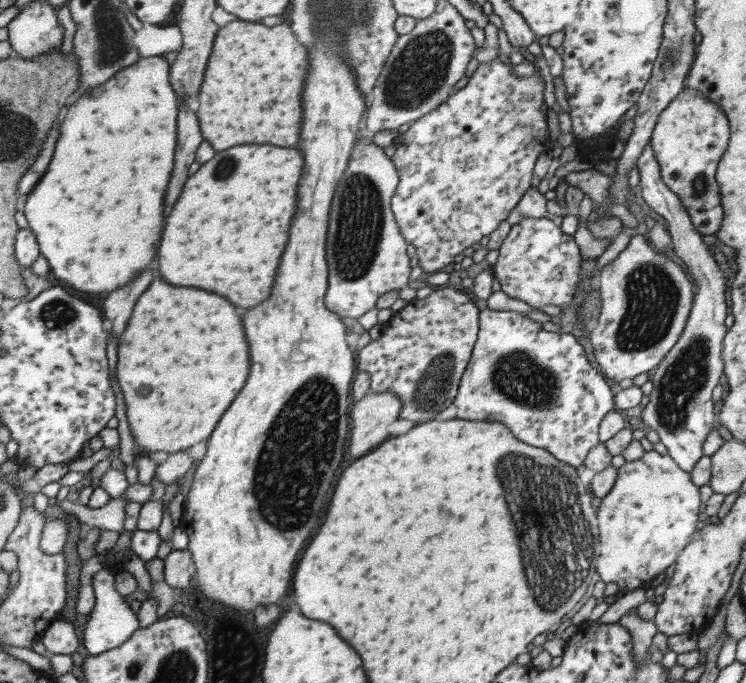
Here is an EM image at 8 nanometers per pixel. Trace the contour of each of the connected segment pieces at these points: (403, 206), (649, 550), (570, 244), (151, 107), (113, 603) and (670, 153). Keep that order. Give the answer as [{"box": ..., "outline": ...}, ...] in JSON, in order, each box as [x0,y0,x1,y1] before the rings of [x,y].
[{"box":[391,58,552,272],"outline":[[[499,58],[492,62],[480,63],[478,68],[470,77],[465,88],[458,89],[453,92],[450,99],[446,103],[435,108],[433,112],[422,116],[419,120],[410,124],[410,128],[403,134],[399,134],[393,141],[393,146],[396,148],[394,156],[392,156],[392,163],[399,174],[399,183],[391,198],[391,209],[396,219],[396,225],[400,229],[400,234],[404,237],[407,244],[412,244],[416,248],[416,256],[418,256],[418,264],[423,272],[442,271],[444,266],[452,264],[457,254],[460,254],[465,248],[469,246],[478,246],[478,242],[492,234],[500,223],[510,216],[510,211],[516,206],[516,203],[522,198],[522,195],[529,189],[532,182],[534,166],[539,156],[552,148],[551,140],[549,138],[548,130],[548,107],[544,100],[545,82],[538,75],[531,75],[530,77],[516,77],[512,73],[512,69]]]},{"box":[595,451,700,592],"outline":[[[657,451],[645,452],[638,460],[626,462],[617,470],[610,492],[601,498],[598,517],[598,542],[600,555],[595,556],[597,573],[601,581],[618,585],[628,592],[647,587],[658,575],[677,563],[680,551],[692,540],[700,516],[699,486],[692,482],[689,472],[683,471],[668,455]]]},{"box":[492,218,583,308],"outline":[[[524,218],[520,224],[514,224],[512,230],[499,248],[498,261],[492,265],[493,275],[498,278],[502,292],[510,298],[524,300],[532,308],[544,308],[548,304],[560,308],[572,308],[576,304],[578,284],[583,281],[581,275],[581,254],[572,235],[564,234],[548,218]]]},{"box":[24,56,178,295],"outline":[[[149,56],[148,58],[140,58],[134,64],[127,66],[123,71],[112,76],[112,80],[108,80],[102,86],[90,89],[86,92],[86,96],[82,96],[78,102],[74,102],[68,107],[68,112],[64,115],[64,120],[60,122],[60,130],[58,142],[56,142],[56,150],[54,156],[50,160],[50,166],[46,168],[44,176],[34,185],[34,188],[28,193],[25,203],[24,216],[28,219],[30,231],[34,233],[39,244],[39,251],[48,261],[51,270],[54,270],[54,276],[70,286],[74,286],[80,292],[96,292],[96,294],[107,295],[114,288],[120,288],[124,284],[128,284],[130,280],[134,280],[140,270],[136,268],[146,268],[154,258],[156,258],[156,248],[158,248],[158,236],[164,228],[164,208],[162,198],[166,192],[166,184],[170,180],[170,172],[174,168],[174,148],[176,148],[176,116],[178,116],[178,100],[174,89],[169,81],[170,64],[166,57]]]},{"box":[84,572,140,656],"outline":[[[108,572],[98,574],[93,582],[95,602],[94,610],[85,622],[84,628],[84,646],[90,655],[96,656],[110,649],[118,648],[126,643],[126,640],[133,636],[134,632],[140,627],[138,615],[132,610],[131,604],[128,604],[124,597],[114,588],[114,576]]]},{"box":[651,87,729,235],"outline":[[[687,87],[658,116],[651,146],[664,184],[679,196],[700,235],[715,235],[723,220],[719,184],[715,174],[729,141],[729,124],[720,106]]]}]

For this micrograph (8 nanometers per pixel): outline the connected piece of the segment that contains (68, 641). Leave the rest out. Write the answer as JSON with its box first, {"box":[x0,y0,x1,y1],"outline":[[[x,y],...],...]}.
{"box":[40,618,80,655],"outline":[[[58,618],[49,622],[46,632],[40,638],[44,648],[50,655],[67,654],[71,655],[78,646],[80,640],[75,632],[74,626],[70,621]]]}

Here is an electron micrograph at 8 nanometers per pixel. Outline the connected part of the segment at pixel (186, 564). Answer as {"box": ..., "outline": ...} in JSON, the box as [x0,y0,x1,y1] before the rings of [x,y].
{"box":[164,548,195,589],"outline":[[[188,548],[173,550],[164,559],[164,576],[170,587],[189,589],[195,575],[193,558]]]}

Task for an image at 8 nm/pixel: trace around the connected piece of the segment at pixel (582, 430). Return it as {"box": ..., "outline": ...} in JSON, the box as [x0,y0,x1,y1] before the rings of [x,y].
{"box":[452,308,615,467],"outline":[[[488,308],[479,312],[477,341],[452,404],[457,408],[455,418],[504,422],[518,440],[545,448],[560,462],[578,467],[599,443],[601,420],[614,410],[615,396],[609,381],[590,364],[574,335],[548,332],[542,329],[541,323],[542,317],[534,314]]]}

